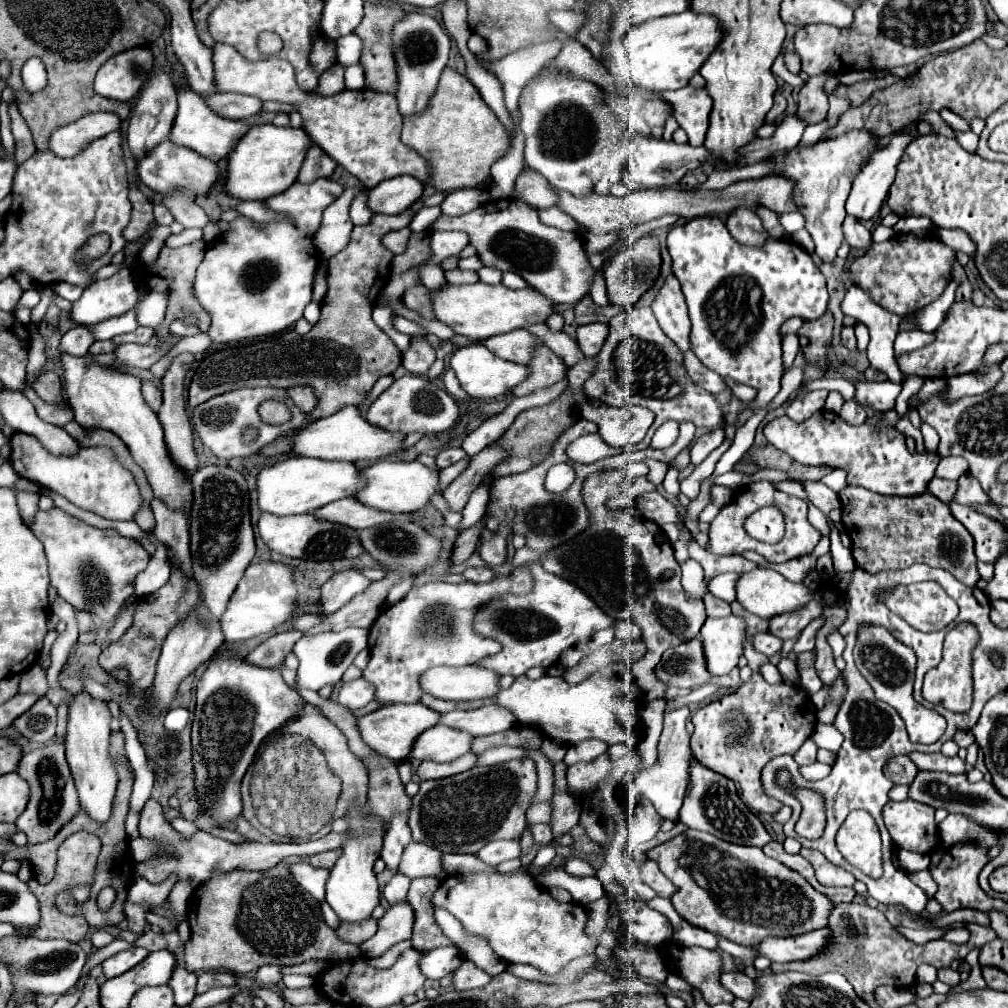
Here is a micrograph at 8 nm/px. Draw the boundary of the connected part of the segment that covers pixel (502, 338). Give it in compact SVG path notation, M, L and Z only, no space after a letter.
M513 330L507 334L491 336L483 340L483 344L503 360L515 364L527 364L531 360L531 350L537 344L537 338L531 336L527 330Z

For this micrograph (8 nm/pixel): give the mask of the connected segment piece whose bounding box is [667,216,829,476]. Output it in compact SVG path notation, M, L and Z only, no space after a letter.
M697 216L689 222L675 224L667 236L667 250L673 258L673 272L681 282L681 290L689 310L689 320L691 320L689 340L691 340L693 354L717 374L731 376L741 384L761 390L763 394L763 404L751 406L755 410L755 416L749 418L745 426L741 426L735 432L733 446L717 462L713 476L719 476L733 470L733 464L751 448L755 430L767 414L763 406L779 392L779 380L783 376L779 326L793 316L799 316L801 320L817 320L819 316L823 316L829 300L827 284L821 270L813 268L811 256L801 246L787 242L783 238L767 238L763 246L741 246L727 232L719 216Z

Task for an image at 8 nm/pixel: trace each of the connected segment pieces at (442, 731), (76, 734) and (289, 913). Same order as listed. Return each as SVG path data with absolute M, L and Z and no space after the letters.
M433 726L415 738L409 758L449 762L449 760L455 760L455 758L463 756L465 752L469 752L471 740L473 738L467 732Z
M87 692L75 694L69 712L67 712L67 728L65 728L65 758L69 762L81 806L87 814L97 820L105 822L111 814L111 800L115 794L117 772L113 768L113 760L109 756L109 736L111 736L111 712L107 702L101 698L93 698Z
M287 858L279 862L275 868L269 868L265 872L235 870L235 872L219 874L193 892L187 906L191 936L184 947L184 962L189 972L203 972L199 974L197 994L205 994L215 986L235 986L237 978L233 974L247 974L265 964L293 966L307 960L353 960L361 956L359 946L341 942L335 930L325 924L319 902L309 892L302 890L295 882L295 878L291 876L287 868L291 862L297 862L297 860Z

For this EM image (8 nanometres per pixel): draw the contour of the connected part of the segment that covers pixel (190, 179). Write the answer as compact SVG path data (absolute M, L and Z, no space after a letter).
M165 140L137 162L137 174L143 184L147 184L151 190L159 194L169 192L173 186L191 188L195 190L195 194L207 194L211 184L217 180L217 164L209 162L205 156L197 156L189 148L181 148Z

